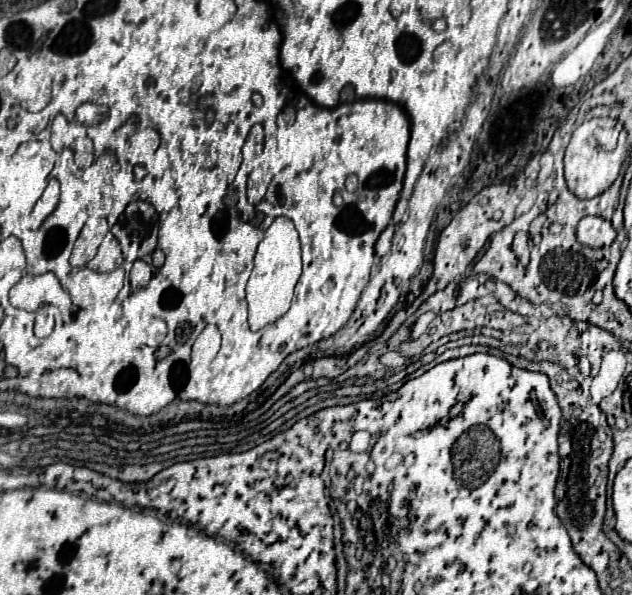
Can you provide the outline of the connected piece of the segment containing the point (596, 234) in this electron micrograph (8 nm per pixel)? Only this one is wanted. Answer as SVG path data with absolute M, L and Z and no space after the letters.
M586 216L578 222L576 236L578 236L578 242L584 246L602 248L602 246L610 246L614 242L616 230L608 220L600 218L600 216Z

